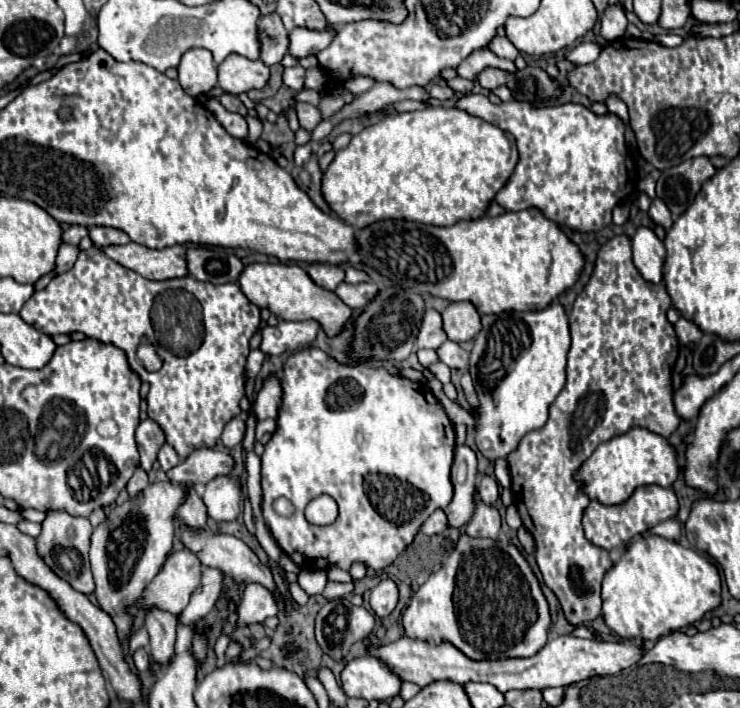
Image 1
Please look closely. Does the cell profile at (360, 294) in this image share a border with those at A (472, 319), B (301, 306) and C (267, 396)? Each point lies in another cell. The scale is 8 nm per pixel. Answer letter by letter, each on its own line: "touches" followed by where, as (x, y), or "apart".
A: apart
B: touches (342, 300)
C: apart

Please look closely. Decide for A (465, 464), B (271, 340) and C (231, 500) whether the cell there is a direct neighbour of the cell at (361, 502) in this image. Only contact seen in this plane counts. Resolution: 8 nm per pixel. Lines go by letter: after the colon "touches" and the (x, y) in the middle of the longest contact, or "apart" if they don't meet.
A: touches (451, 479)
B: touches (298, 350)
C: apart

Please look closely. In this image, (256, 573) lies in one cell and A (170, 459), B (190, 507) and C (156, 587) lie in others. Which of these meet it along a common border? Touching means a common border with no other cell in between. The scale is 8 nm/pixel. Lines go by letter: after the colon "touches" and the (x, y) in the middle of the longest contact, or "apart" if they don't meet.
A: apart
B: touches (192, 528)
C: touches (196, 555)

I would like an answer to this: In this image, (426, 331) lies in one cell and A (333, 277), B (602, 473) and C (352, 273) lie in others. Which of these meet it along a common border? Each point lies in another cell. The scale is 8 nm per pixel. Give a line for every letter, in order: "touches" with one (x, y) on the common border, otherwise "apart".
A: apart
B: apart
C: apart

